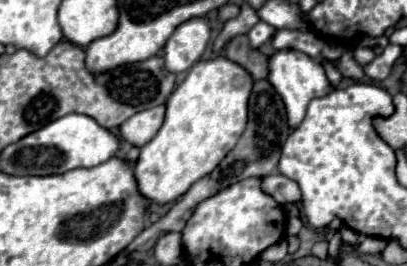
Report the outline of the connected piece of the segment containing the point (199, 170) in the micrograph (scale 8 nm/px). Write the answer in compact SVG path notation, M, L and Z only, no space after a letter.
M225 56L199 60L173 90L167 100L167 114L161 130L141 148L135 164L139 192L159 204L183 196L193 182L213 172L217 164L235 148L247 124L247 100L253 76Z

